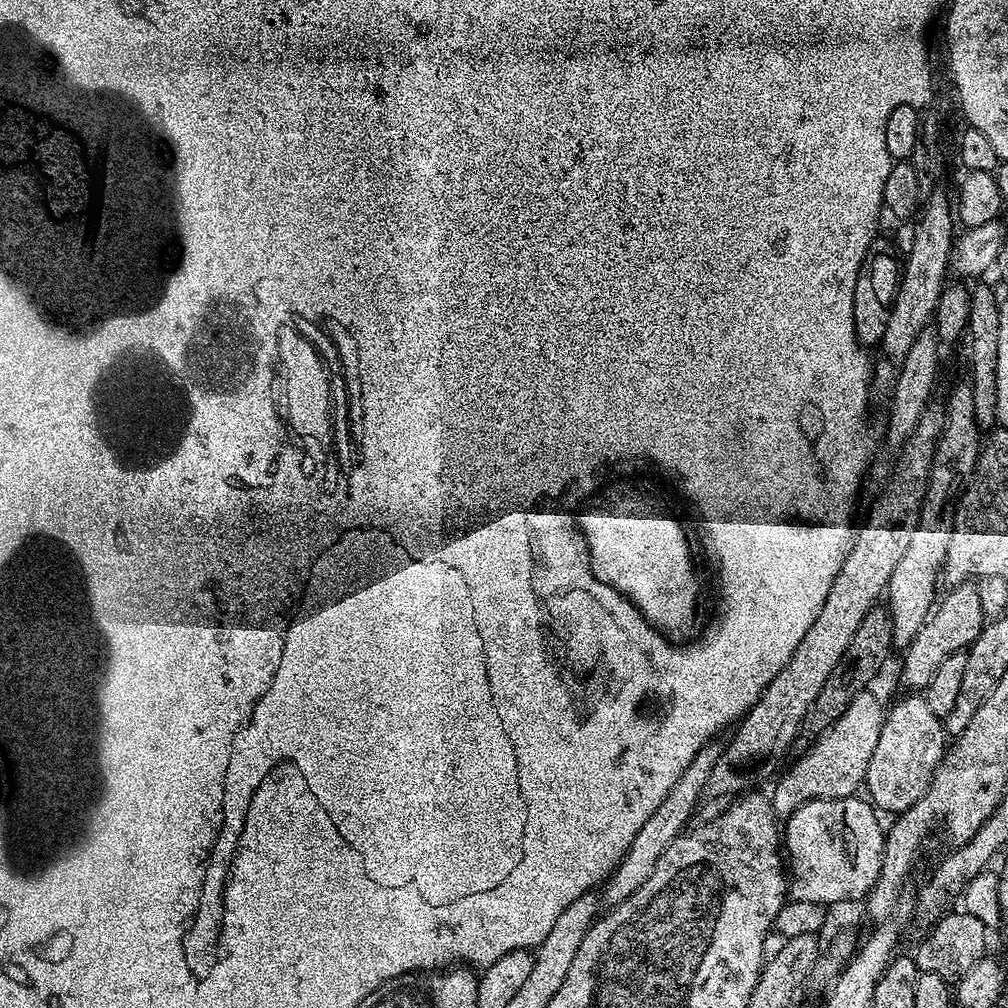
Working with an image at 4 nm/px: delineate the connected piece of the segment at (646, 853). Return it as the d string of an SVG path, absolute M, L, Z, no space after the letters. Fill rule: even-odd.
M716 742L702 746L702 750L698 750L698 754L694 756L694 762L690 762L690 766L684 771L682 778L678 778L678 782L674 782L674 790L670 790L670 794L666 794L662 806L658 806L658 810L654 810L654 814L650 814L650 818L646 818L646 826L642 826L642 830L638 830L630 850L603 883L603 903L605 900L608 906L615 906L626 902L632 897L634 890L638 890L638 886L642 886L642 882L646 882L646 878L650 878L650 874L654 874L654 866L658 866L658 858L662 858L666 846L670 846L670 842L674 842L674 838L685 831L689 825L690 819L688 820L688 818L696 803L699 802L700 796L705 795L704 787L710 778L710 770L714 770L714 762L718 762L721 751L721 745Z

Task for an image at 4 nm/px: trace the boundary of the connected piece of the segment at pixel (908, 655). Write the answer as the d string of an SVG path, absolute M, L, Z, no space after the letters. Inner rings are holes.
M975 583L958 584L948 591L950 592L945 598L943 595L943 598L935 605L932 615L924 623L922 630L918 630L912 645L903 653L904 665L900 668L900 680L908 687L908 690L927 688L938 666L942 666L942 662L946 662L950 654L969 649L986 625Z

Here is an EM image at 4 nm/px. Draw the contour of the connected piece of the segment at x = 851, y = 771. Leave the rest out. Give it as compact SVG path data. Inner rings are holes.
M865 690L850 702L848 709L837 721L808 744L809 748L796 760L796 765L776 784L776 789L770 792L772 809L777 817L787 818L794 810L798 810L811 800L837 800L843 796L854 796L868 769L870 758L874 754L874 746L878 746L878 734L882 734L882 726L886 715L885 705L880 705L876 696Z

